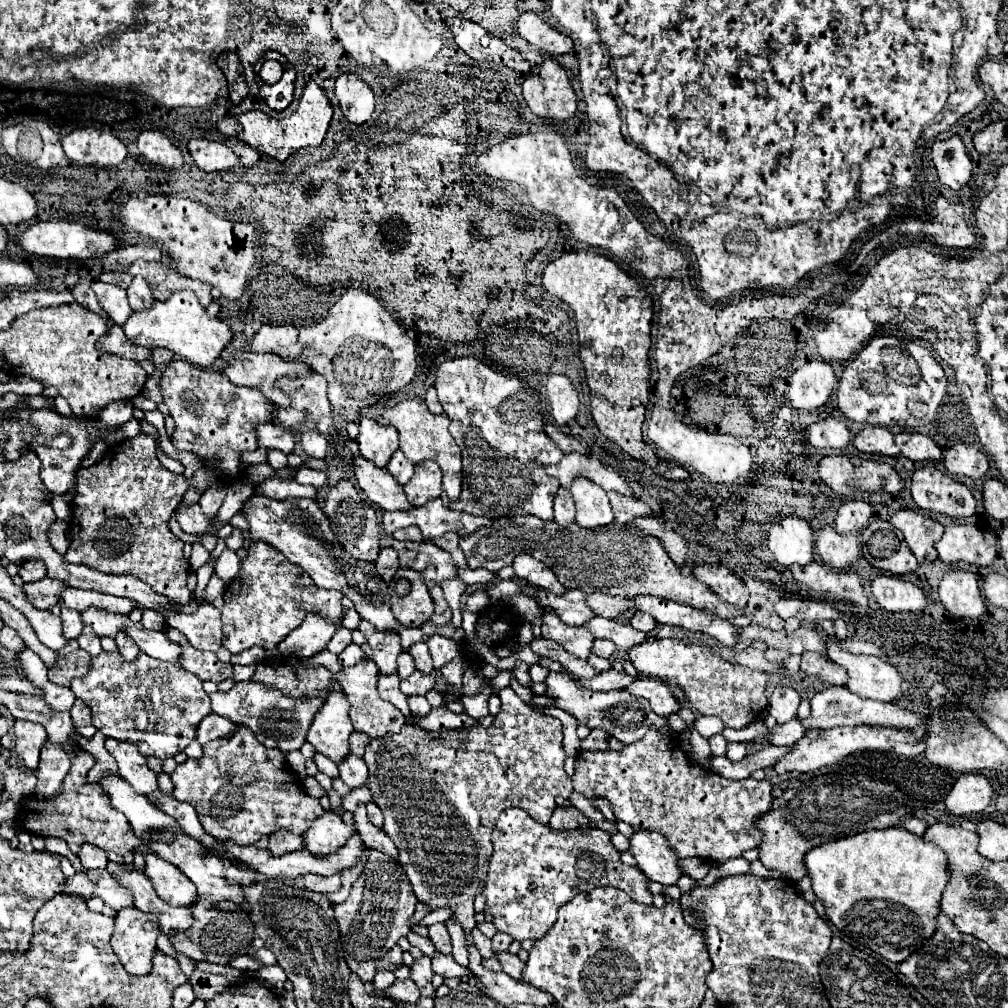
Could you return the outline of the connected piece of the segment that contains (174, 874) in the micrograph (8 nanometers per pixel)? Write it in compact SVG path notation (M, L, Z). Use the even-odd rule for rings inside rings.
M146 852L144 856L146 856L144 874L150 878L158 896L164 902L168 902L170 906L194 904L194 900L198 898L196 886L192 884L190 878L184 876L184 872L180 872L180 868L176 868L174 864L168 864L166 860L162 860L152 852Z

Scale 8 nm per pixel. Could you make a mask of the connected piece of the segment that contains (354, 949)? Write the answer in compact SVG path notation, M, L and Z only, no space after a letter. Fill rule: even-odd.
M372 850L362 874L352 886L348 900L334 906L346 962L350 970L362 978L362 982L372 980L376 962L382 960L400 938L408 936L408 932L412 930L410 920L414 916L414 906L416 896L412 892L408 876L404 876L402 864L398 860L392 860L384 852Z

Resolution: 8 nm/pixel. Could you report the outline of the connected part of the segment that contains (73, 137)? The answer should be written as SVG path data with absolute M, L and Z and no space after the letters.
M84 128L62 138L66 158L80 166L118 166L126 158L126 146L112 134Z

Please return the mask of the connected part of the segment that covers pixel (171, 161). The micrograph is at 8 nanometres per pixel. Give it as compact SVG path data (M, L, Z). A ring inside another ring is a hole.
M144 130L138 136L136 144L138 144L140 154L146 156L154 164L160 164L164 168L180 168L182 166L180 150L162 132Z

